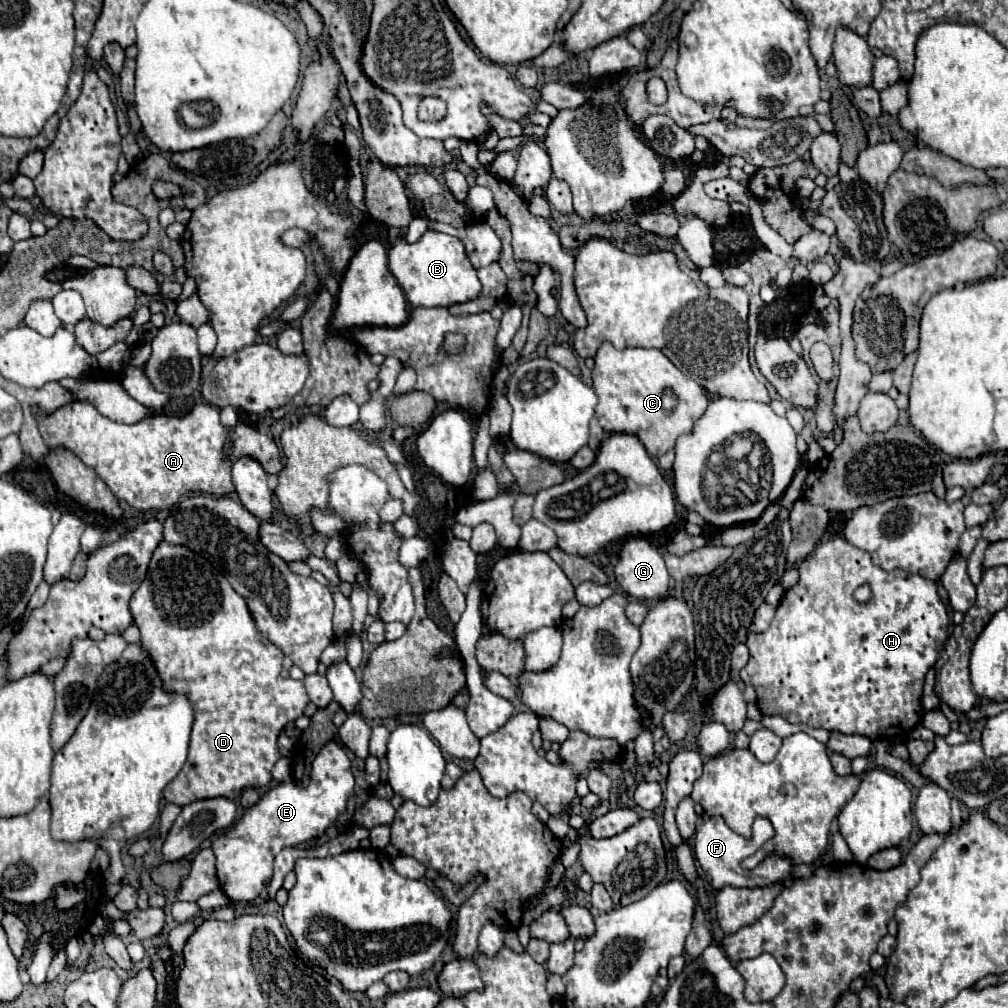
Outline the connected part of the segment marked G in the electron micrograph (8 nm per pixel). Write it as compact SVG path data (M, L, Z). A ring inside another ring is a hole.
M633 535L627 537L619 549L617 565L615 565L615 579L617 583L635 599L663 599L669 591L669 573L665 561L655 545L651 545L645 537Z

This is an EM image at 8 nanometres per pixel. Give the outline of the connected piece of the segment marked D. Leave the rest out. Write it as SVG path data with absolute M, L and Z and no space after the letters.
M161 541L153 551L147 577L131 597L131 613L141 631L141 645L159 671L163 689L185 693L195 707L189 757L181 773L165 787L165 801L183 807L209 797L237 799L249 785L265 787L271 781L273 765L281 757L277 737L287 723L305 715L309 695L303 681L279 675L283 651L259 635L245 599L207 559L183 545Z

